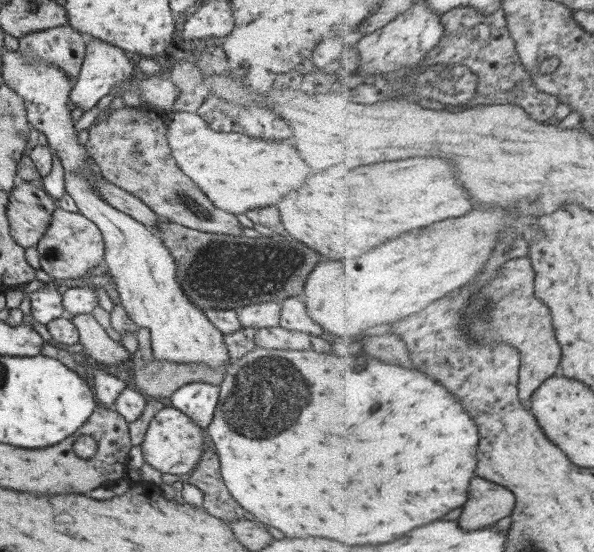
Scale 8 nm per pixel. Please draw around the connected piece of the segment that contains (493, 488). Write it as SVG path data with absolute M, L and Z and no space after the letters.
M475 477L469 501L461 515L461 525L469 531L477 531L479 527L489 527L505 517L509 517L515 509L515 495L497 483Z

